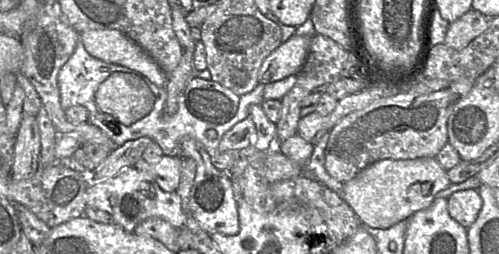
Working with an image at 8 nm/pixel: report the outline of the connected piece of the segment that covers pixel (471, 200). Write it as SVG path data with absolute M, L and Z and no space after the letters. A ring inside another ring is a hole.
M475 189L452 193L448 198L448 213L461 226L468 229L477 219L482 199Z

